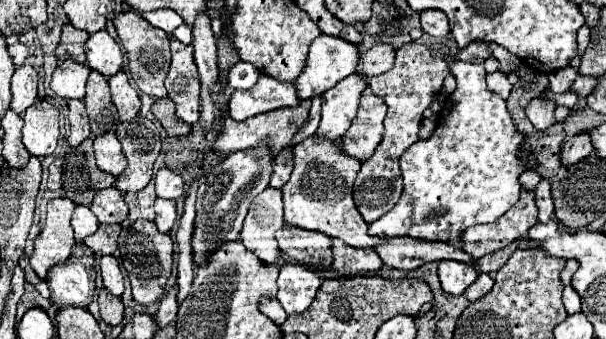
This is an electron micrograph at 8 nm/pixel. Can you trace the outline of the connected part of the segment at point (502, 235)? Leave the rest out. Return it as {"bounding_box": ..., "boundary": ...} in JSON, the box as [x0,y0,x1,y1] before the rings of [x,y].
{"bounding_box":[463,191,537,259],"boundary":[[[521,191],[521,197],[513,209],[509,209],[497,223],[469,227],[463,233],[463,249],[475,259],[485,253],[499,251],[509,243],[527,235],[527,231],[537,223],[537,207],[533,191]]]}

